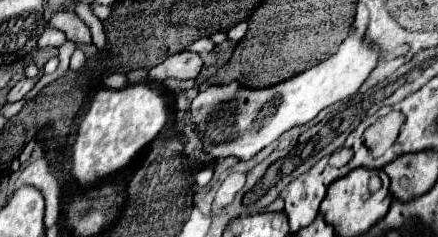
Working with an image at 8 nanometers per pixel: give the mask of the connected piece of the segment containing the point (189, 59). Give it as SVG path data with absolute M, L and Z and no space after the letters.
M178 53L174 57L168 57L158 67L150 69L150 79L164 81L168 77L176 79L196 79L202 69L202 59L198 53Z

